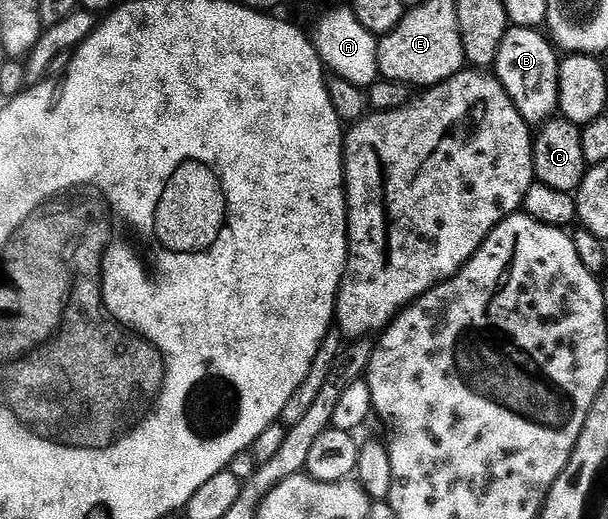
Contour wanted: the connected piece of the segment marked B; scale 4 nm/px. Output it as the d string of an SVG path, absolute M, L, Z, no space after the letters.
M509 28L508 33L502 39L500 50L494 62L494 76L502 83L502 87L510 95L514 107L522 115L522 119L530 127L543 126L544 122L551 121L557 116L559 110L559 71L561 62L556 59L557 50L553 42L543 32L534 29Z

